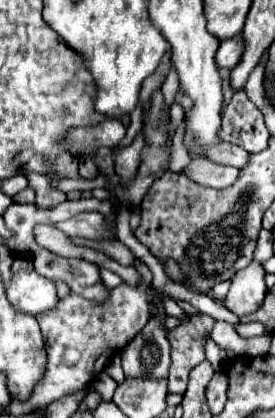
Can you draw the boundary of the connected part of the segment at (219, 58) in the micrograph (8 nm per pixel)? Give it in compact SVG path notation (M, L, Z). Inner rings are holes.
M232 37L228 41L222 41L216 51L216 67L218 69L232 69L236 61L240 61L240 53L244 53L244 43L238 37Z

